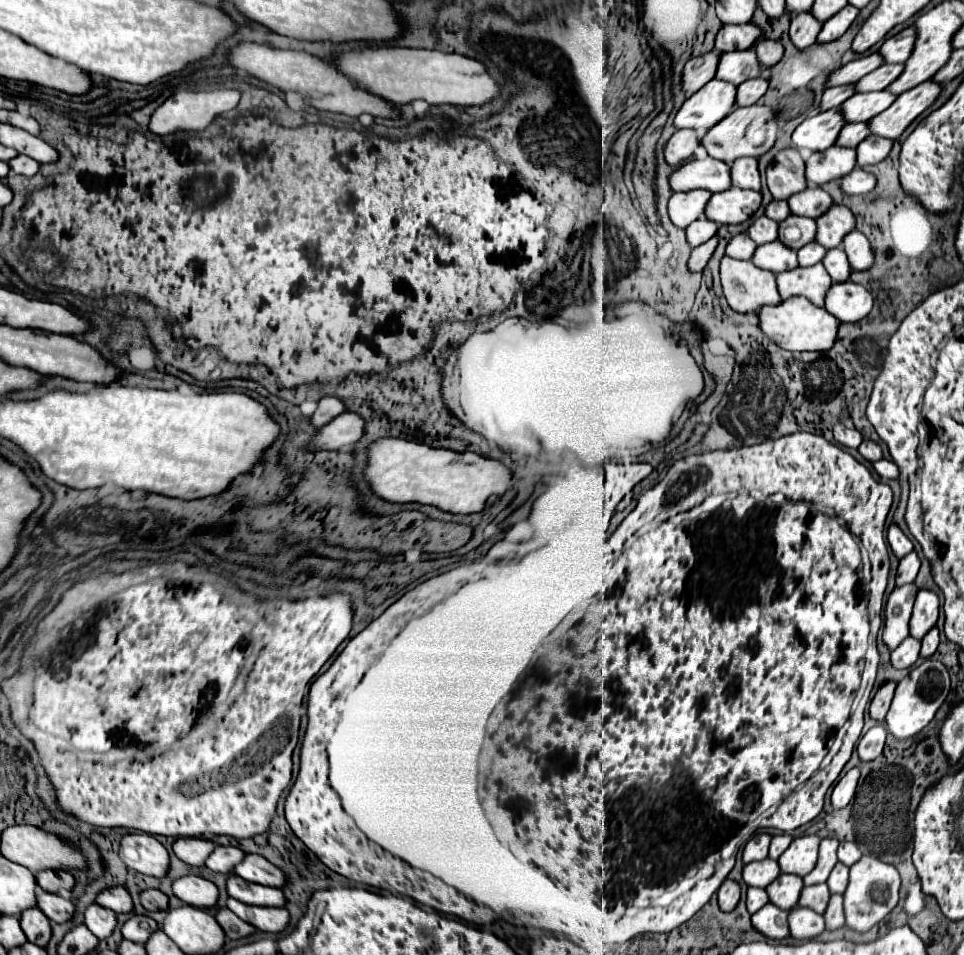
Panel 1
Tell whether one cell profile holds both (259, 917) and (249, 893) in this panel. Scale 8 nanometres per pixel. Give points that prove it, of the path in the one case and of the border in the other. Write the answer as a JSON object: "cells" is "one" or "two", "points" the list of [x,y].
{"cells":"two","points":[[230,897],[235,898],[240,902],[244,902],[244,904],[251,904],[254,906],[285,907]]}

